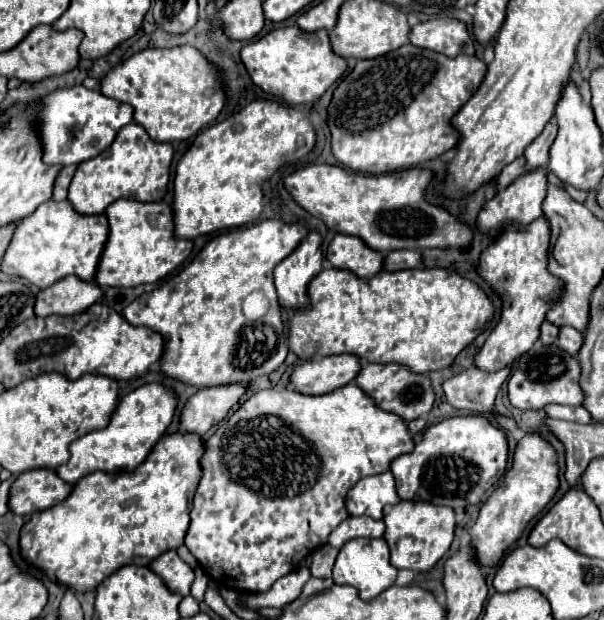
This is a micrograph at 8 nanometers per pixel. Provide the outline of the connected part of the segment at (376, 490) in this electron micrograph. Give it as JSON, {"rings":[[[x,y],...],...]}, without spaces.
{"rings":[[[392,472],[380,476],[362,478],[346,498],[350,516],[370,516],[382,520],[382,510],[386,504],[398,504],[400,496],[396,492],[396,482]]]}

